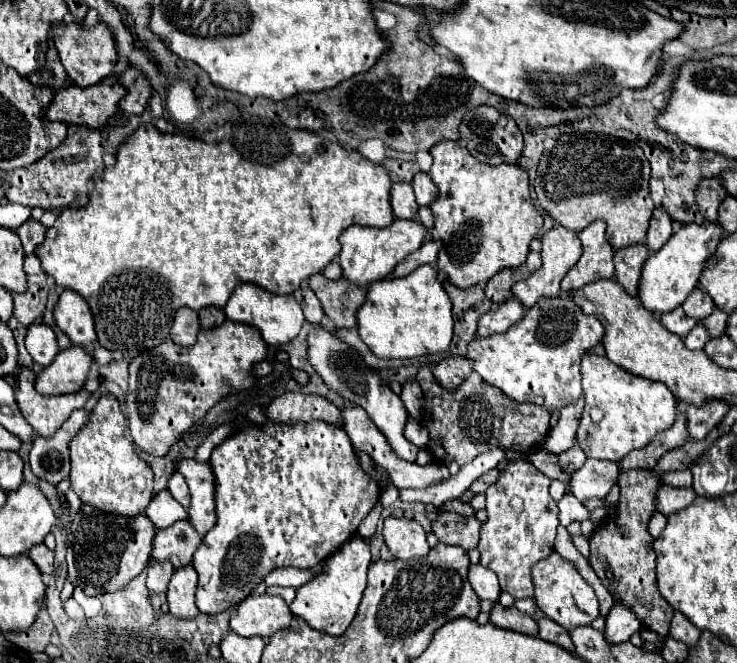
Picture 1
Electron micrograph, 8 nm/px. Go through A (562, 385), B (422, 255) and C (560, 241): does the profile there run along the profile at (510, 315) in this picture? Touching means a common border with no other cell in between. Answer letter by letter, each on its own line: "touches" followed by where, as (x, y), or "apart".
A: touches (507, 329)
B: apart
C: touches (519, 301)

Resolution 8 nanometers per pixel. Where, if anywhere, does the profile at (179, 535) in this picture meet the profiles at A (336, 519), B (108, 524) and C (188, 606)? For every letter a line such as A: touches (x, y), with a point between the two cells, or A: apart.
A: touches (196, 550)
B: touches (152, 544)
C: touches (182, 566)

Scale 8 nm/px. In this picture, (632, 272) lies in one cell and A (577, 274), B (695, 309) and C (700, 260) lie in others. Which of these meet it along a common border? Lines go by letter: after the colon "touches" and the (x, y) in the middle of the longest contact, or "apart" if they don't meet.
A: touches (613, 263)
B: apart
C: touches (641, 273)

